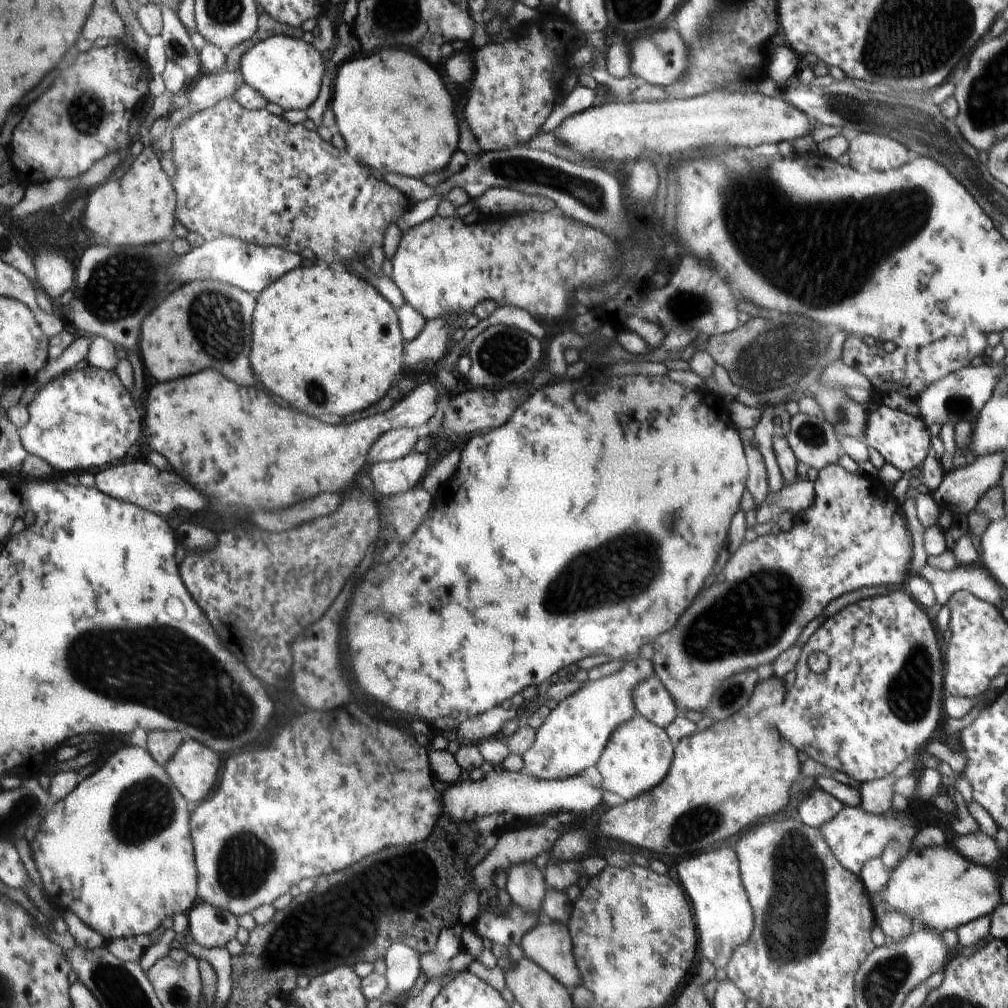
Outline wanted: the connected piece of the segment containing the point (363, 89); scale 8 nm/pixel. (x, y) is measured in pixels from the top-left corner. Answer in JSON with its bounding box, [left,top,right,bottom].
[330,48,460,178]

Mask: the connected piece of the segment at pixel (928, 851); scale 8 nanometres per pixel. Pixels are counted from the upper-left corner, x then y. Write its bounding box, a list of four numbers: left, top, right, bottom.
[866,846,1002,934]

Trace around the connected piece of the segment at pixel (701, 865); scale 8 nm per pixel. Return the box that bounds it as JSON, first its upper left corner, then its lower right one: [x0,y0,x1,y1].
[678,844,754,969]

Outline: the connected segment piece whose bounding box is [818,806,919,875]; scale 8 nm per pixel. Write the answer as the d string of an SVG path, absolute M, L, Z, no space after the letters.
M843 806L838 816L822 825L818 830L822 832L827 845L842 865L852 874L859 875L864 863L871 858L879 857L888 842L894 840L901 845L911 845L916 832L919 829L911 822L911 818L904 813L896 813L896 816L885 817L884 815L873 815L864 812L860 807Z

